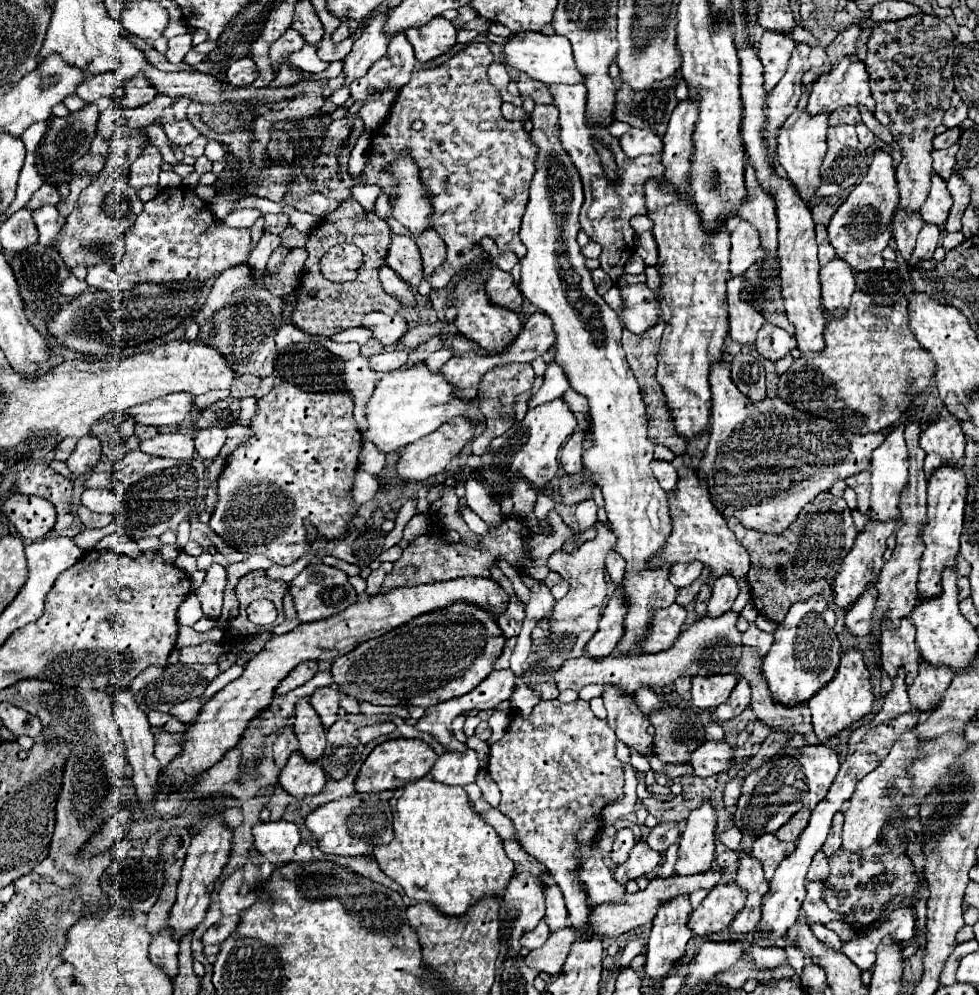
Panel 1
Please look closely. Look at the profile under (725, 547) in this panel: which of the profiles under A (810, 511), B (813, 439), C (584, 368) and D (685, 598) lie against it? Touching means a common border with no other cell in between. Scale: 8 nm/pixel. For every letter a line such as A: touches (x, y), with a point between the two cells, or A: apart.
A: touches (741, 544)
B: touches (710, 494)
C: touches (666, 538)
D: touches (709, 568)

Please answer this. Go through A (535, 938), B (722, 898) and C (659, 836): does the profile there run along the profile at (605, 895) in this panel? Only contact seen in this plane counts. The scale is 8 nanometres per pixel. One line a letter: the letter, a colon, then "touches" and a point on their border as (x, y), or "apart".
A: apart
B: apart
C: apart

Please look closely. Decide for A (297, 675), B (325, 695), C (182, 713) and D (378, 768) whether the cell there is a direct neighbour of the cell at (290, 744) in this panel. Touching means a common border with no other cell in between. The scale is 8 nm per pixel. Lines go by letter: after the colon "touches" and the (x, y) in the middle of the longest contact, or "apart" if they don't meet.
A: apart
B: apart
C: apart
D: apart

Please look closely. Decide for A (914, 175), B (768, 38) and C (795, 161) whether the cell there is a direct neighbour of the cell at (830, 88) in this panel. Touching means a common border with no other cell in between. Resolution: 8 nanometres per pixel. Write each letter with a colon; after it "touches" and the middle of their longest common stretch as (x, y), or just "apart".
A: touches (869, 86)
B: apart
C: touches (816, 113)

